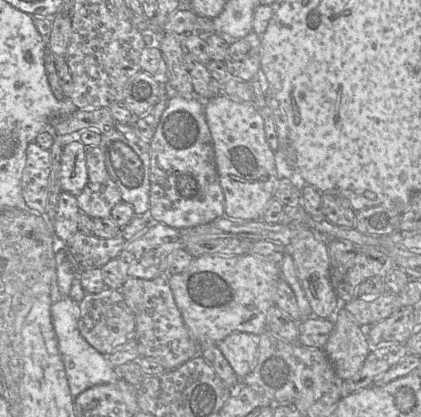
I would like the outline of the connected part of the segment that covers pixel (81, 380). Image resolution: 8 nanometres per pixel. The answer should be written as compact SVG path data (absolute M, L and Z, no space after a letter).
M70 297L62 298L51 306L51 317L58 339L59 352L65 367L66 378L73 398L76 398L92 386L117 383L123 380L115 373L107 356L99 353L82 337L78 327L80 317L79 303Z

